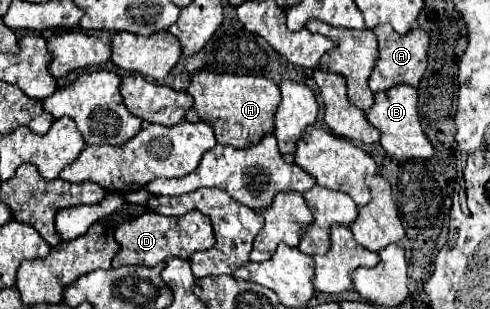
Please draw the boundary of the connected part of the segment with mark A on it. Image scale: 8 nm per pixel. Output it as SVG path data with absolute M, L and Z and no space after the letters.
M377 25L373 29L373 33L377 35L377 41L379 41L379 57L377 57L377 63L375 63L373 73L369 77L369 87L375 93L385 91L391 85L399 85L399 83L407 83L411 87L417 87L419 79L423 77L423 73L427 69L429 35L419 27L411 29L407 35L399 35L391 29L391 25Z

